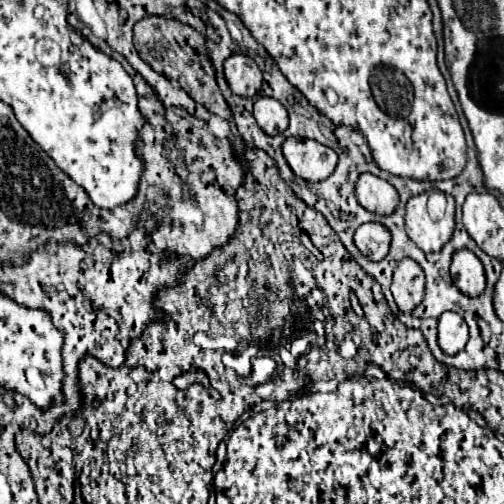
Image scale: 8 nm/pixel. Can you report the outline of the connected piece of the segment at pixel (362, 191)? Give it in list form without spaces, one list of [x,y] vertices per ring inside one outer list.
[[[362,174],[358,178],[356,198],[368,212],[374,212],[380,216],[390,216],[398,206],[396,188],[372,174]]]

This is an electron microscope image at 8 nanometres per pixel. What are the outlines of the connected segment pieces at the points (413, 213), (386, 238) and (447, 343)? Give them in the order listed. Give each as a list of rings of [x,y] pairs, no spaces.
[[[428,194],[408,200],[406,234],[424,252],[440,252],[450,242],[454,232],[454,198],[448,196],[448,214],[442,220],[432,220],[426,208]]]
[[[368,222],[356,230],[354,244],[370,262],[380,262],[388,254],[390,238],[392,236],[388,234],[388,230],[384,230],[384,226]]]
[[[444,312],[438,318],[438,346],[444,350],[444,354],[454,356],[456,352],[464,350],[468,342],[468,326],[464,318],[460,318],[456,312]]]

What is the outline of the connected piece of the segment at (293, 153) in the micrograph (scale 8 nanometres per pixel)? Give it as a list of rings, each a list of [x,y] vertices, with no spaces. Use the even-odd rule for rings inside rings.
[[[288,138],[282,146],[284,158],[292,172],[306,182],[326,180],[336,168],[336,152],[328,150],[328,146],[320,146],[320,142]]]

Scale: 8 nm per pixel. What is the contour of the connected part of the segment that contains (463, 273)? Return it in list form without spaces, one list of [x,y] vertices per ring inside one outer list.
[[[460,250],[452,258],[452,280],[456,288],[466,296],[480,296],[486,286],[486,274],[482,262],[470,252]]]

